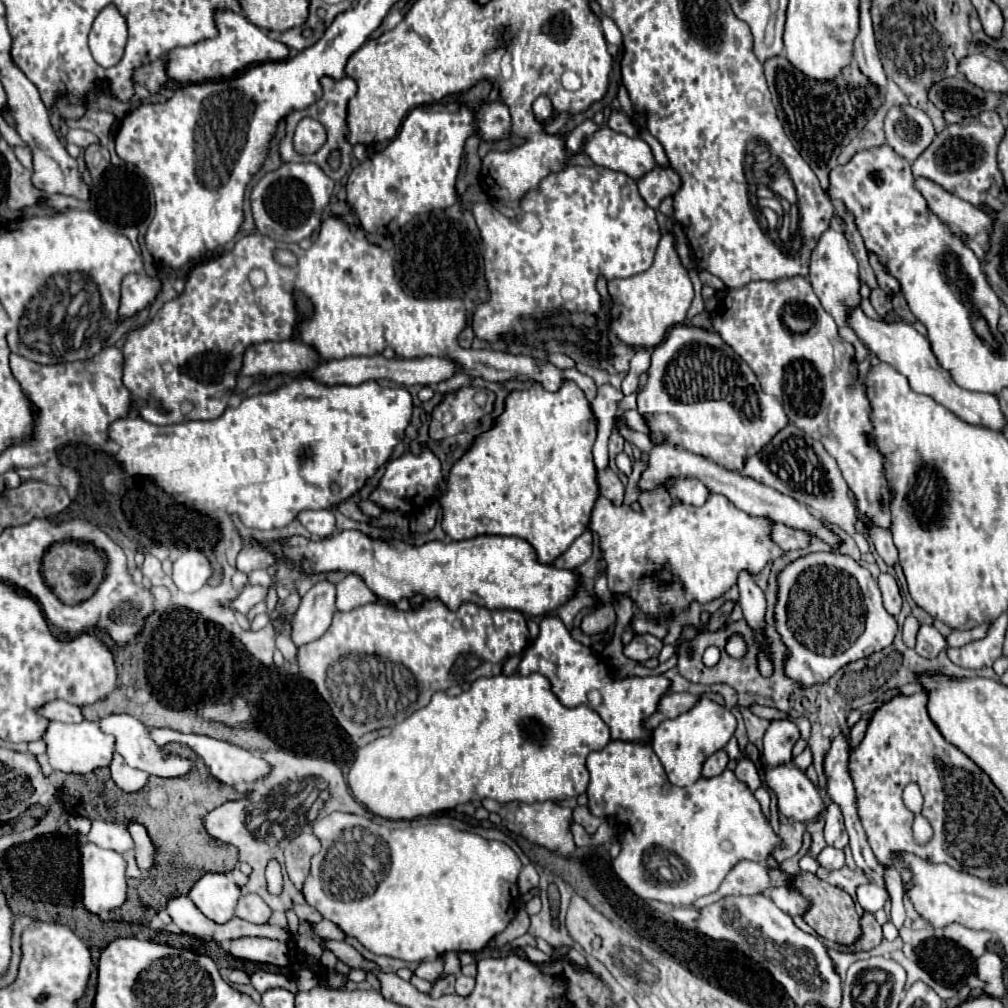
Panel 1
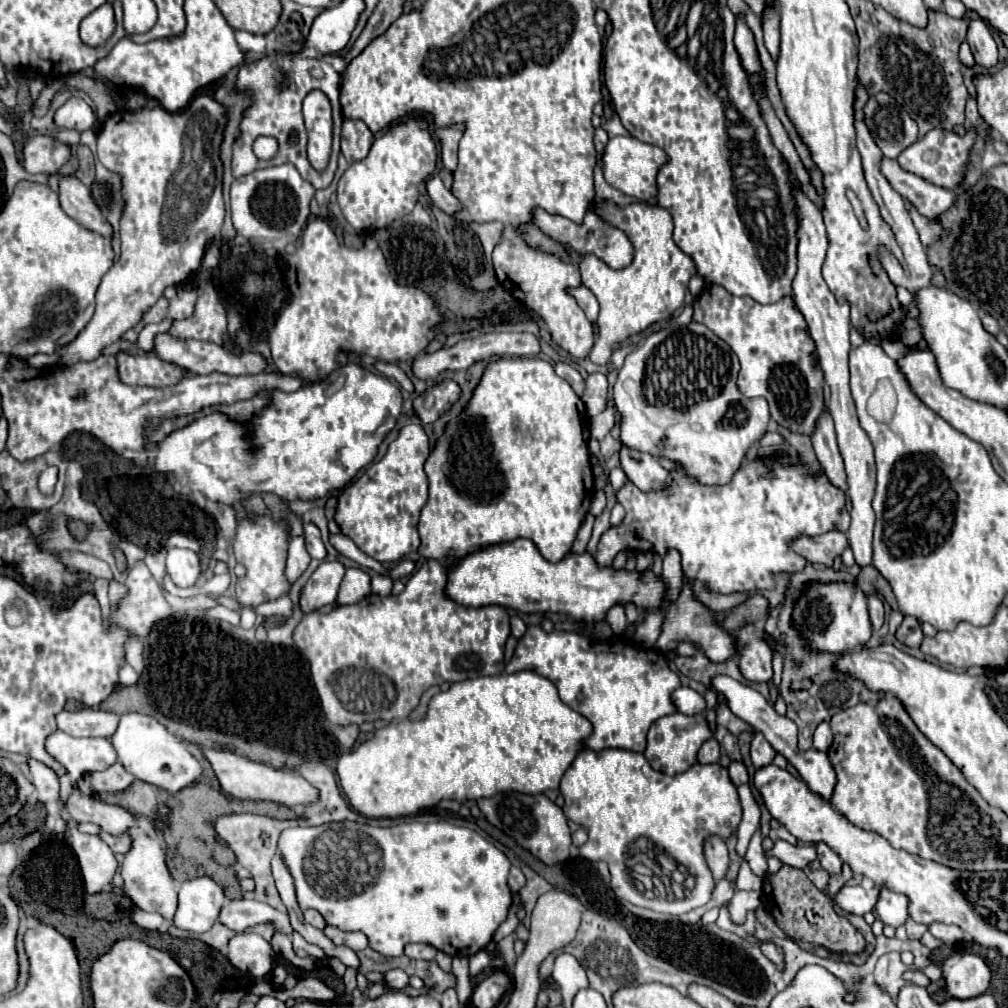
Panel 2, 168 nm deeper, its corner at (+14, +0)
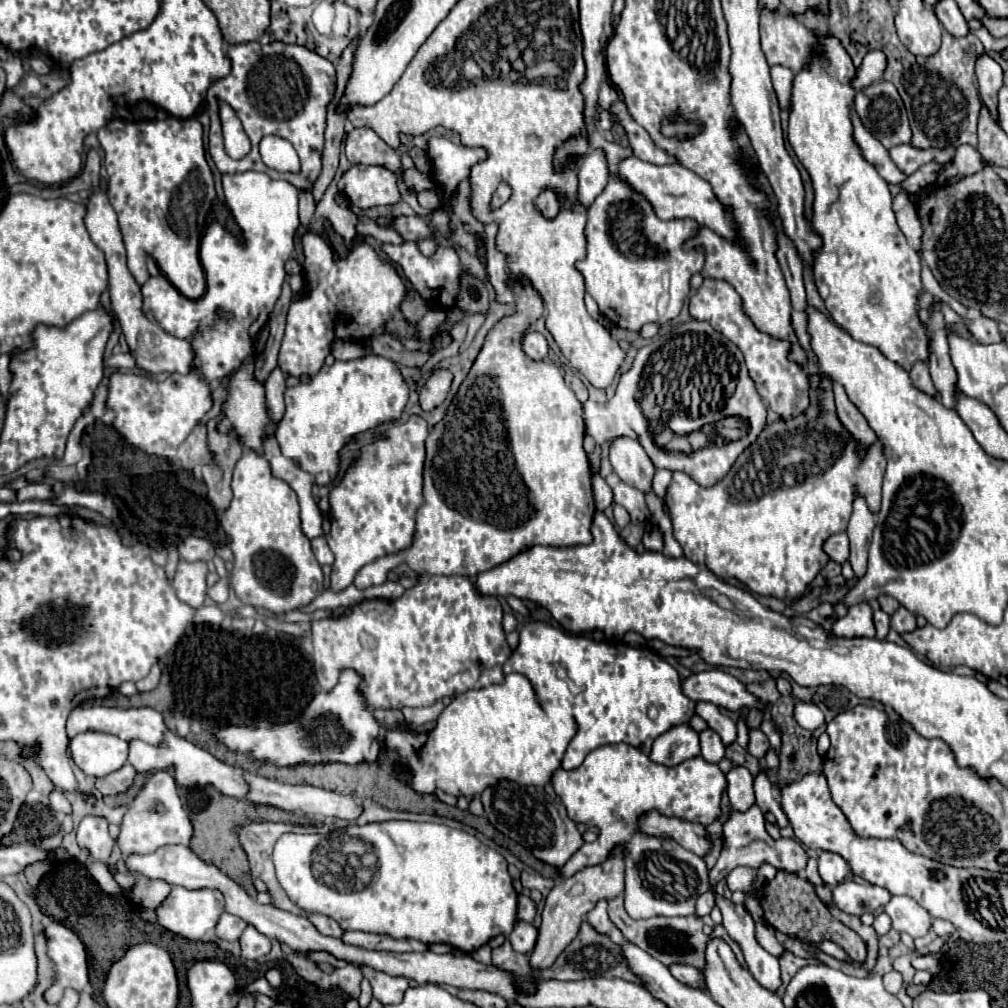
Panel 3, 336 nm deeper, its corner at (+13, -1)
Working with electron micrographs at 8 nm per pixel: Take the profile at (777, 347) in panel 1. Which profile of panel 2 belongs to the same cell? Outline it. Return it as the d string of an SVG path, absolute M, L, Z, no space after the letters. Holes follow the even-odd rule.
M712 284L704 290L706 292L702 292L694 302L694 320L708 326L718 338L722 338L736 352L740 366L742 366L740 376L738 376L740 392L746 398L756 398L756 396L766 398L766 402L770 406L770 414L780 426L790 428L792 432L810 434L820 412L822 412L822 408L824 408L824 394L822 394L824 374L822 374L820 368L816 368L812 364L814 340L806 332L804 316L800 314L796 304L792 302L792 296L786 296L786 298L778 300L776 304L764 306L764 304L758 304L756 300L752 300L748 296L746 298L734 296L728 290L724 290L722 286Z

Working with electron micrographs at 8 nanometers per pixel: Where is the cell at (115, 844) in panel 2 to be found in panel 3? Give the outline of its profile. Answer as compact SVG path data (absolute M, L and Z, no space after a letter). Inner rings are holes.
M157 771L147 785L141 789L141 793L135 797L133 815L125 815L121 823L121 831L117 837L117 845L123 855L145 855L153 853L163 845L187 845L191 839L191 821L187 811L181 805L181 799L177 795L175 779L167 771Z

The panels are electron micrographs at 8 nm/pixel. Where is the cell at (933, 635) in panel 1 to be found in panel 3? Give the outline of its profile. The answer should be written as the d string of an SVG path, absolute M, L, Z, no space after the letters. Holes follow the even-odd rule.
M899 607L893 617L891 617L891 627L897 631L897 633L911 633L917 629L917 623L915 623L915 615L905 611L905 607Z

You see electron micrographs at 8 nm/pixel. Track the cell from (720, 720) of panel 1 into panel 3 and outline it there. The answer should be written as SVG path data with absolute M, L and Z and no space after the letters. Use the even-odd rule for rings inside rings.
M687 723L671 727L667 733L659 735L653 743L653 759L655 763L661 763L665 767L675 767L683 763L685 759L693 759L701 755L699 749L699 733L693 731Z

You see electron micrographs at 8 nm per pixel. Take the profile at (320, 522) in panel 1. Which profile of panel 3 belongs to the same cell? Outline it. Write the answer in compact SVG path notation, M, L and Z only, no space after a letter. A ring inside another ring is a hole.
M315 537L311 541L311 547L313 547L313 553L315 553L315 557L321 565L331 565L333 563L333 553L331 553L325 537Z

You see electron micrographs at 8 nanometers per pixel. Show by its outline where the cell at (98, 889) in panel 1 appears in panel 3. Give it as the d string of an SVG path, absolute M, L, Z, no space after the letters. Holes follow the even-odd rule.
M85 817L77 827L77 843L87 849L89 855L101 863L107 863L115 841L109 837L107 821L103 817Z

